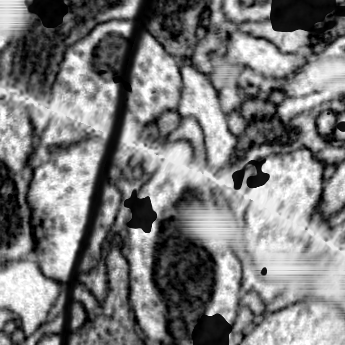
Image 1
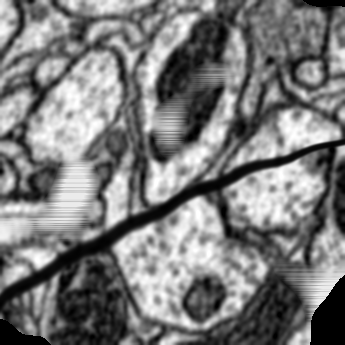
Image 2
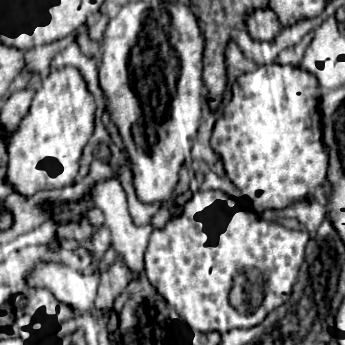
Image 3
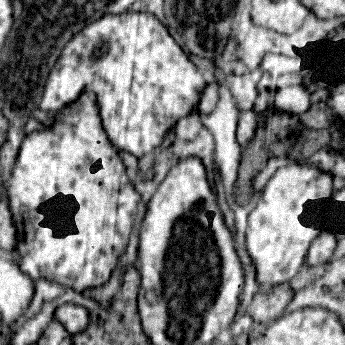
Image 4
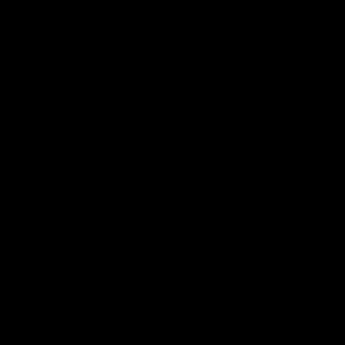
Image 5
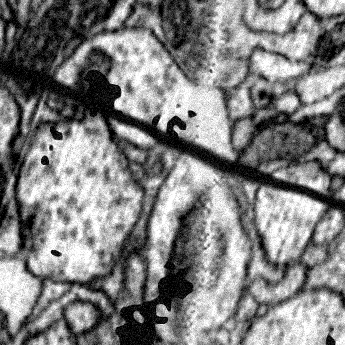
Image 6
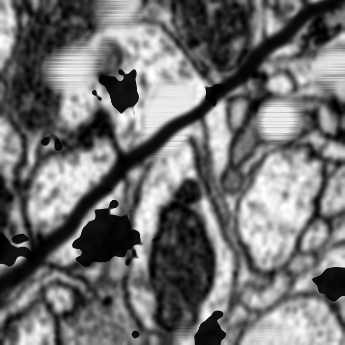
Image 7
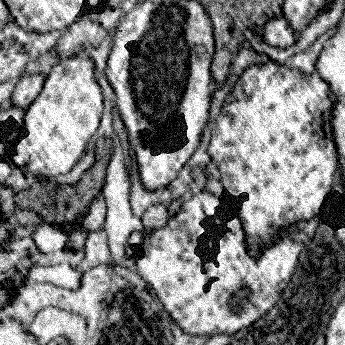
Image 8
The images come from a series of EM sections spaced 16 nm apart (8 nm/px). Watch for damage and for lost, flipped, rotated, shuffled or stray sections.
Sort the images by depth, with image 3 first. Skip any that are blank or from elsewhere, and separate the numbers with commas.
3, 1, 2, 6, 7, 8, 4

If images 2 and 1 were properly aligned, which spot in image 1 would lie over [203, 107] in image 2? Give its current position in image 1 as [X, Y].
[163, 254]

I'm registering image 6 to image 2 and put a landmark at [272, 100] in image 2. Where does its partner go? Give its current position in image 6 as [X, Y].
[112, 277]

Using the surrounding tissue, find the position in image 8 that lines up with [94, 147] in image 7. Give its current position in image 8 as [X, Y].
[265, 222]

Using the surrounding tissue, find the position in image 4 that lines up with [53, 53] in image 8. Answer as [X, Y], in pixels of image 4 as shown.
[298, 286]

